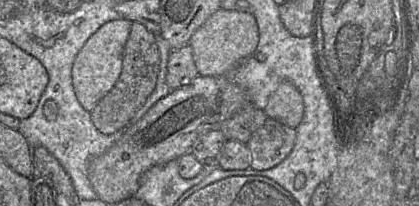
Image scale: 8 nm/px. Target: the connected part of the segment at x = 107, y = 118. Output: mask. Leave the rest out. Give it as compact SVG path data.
M132 22L124 47L121 74L110 92L90 112L96 129L104 135L110 135L126 127L154 91L159 70L160 52L154 34L143 24Z

